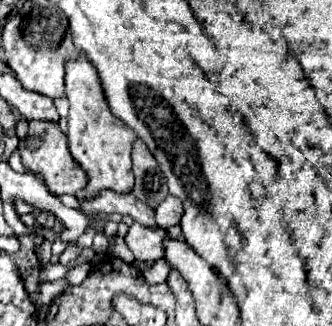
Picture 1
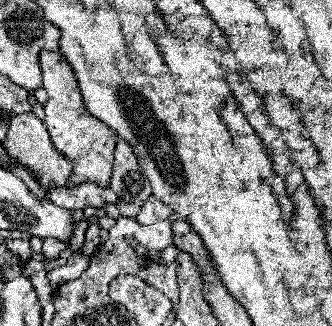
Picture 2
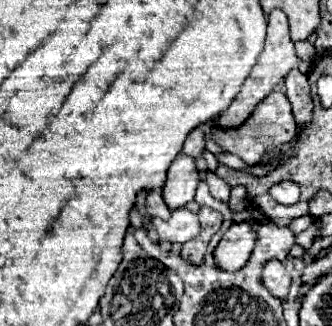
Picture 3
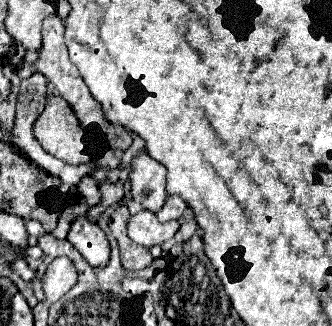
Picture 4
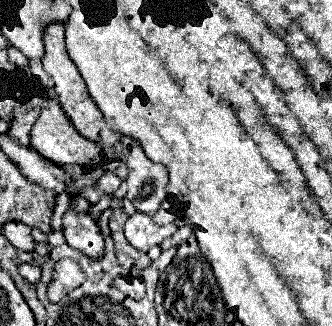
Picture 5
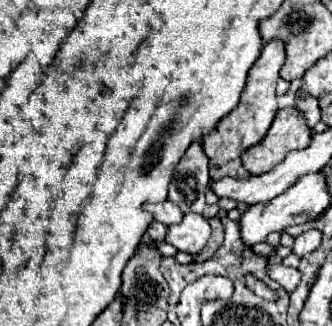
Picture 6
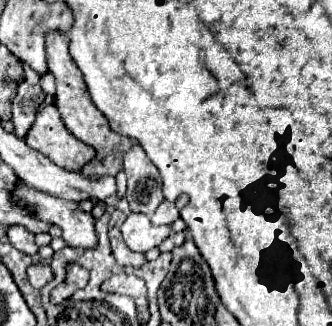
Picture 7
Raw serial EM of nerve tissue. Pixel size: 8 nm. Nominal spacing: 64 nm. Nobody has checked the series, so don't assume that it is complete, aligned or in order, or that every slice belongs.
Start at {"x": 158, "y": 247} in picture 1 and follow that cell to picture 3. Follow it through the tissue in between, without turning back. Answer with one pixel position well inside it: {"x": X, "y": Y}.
{"x": 181, "y": 226}

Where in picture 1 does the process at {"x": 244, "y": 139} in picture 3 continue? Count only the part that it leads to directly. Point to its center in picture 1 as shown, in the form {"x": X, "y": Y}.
{"x": 46, "y": 150}

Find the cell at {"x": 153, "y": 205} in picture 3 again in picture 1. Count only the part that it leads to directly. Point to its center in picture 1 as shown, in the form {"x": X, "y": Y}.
{"x": 168, "y": 215}

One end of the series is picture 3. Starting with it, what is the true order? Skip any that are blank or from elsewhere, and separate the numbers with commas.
3, 4, 5, 7, 6, 2, 1

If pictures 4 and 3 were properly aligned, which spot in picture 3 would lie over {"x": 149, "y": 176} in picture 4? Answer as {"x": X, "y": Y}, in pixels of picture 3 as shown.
{"x": 182, "y": 176}

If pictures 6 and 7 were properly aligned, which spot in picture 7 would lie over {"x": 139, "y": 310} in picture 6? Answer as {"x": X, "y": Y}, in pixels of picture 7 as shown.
{"x": 192, "y": 310}

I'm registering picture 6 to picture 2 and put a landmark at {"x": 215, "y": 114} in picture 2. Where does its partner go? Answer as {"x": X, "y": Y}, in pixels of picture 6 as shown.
{"x": 105, "y": 111}

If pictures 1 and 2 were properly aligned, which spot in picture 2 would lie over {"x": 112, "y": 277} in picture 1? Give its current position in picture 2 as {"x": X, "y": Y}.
{"x": 115, "y": 268}

